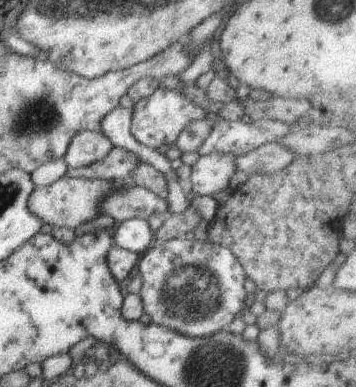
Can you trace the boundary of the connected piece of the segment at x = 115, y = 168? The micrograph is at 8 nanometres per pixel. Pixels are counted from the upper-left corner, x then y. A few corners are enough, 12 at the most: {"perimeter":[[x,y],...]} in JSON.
{"perimeter":[[113,146],[108,156],[66,176],[88,180],[129,180],[136,154]]}

